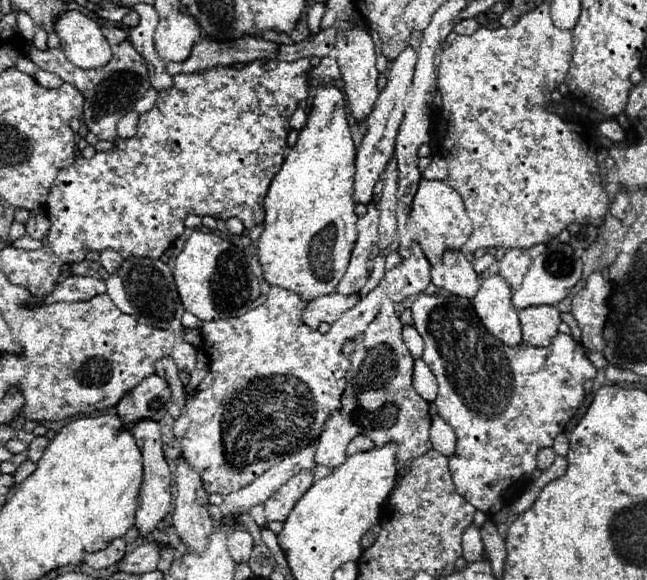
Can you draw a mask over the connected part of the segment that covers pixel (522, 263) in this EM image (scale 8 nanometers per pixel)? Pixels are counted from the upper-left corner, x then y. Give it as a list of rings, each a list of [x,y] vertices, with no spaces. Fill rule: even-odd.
[[[509,249],[505,257],[499,261],[499,275],[507,279],[511,289],[521,287],[521,281],[531,265],[531,257],[525,249]]]

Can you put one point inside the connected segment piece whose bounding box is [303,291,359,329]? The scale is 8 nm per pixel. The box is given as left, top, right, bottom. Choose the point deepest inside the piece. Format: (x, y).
(327, 308)

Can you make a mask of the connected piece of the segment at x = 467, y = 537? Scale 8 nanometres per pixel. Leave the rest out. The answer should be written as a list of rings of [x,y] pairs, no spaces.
[[[471,525],[463,533],[463,557],[467,561],[479,561],[479,559],[483,559],[483,541],[481,541],[479,529],[475,525]]]

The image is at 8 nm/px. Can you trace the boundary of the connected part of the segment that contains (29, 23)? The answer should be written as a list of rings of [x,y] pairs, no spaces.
[[[19,13],[17,25],[19,25],[19,31],[21,31],[21,35],[25,37],[25,41],[31,41],[31,39],[33,39],[33,33],[35,33],[35,23],[33,23],[33,19],[29,17],[29,13]]]

